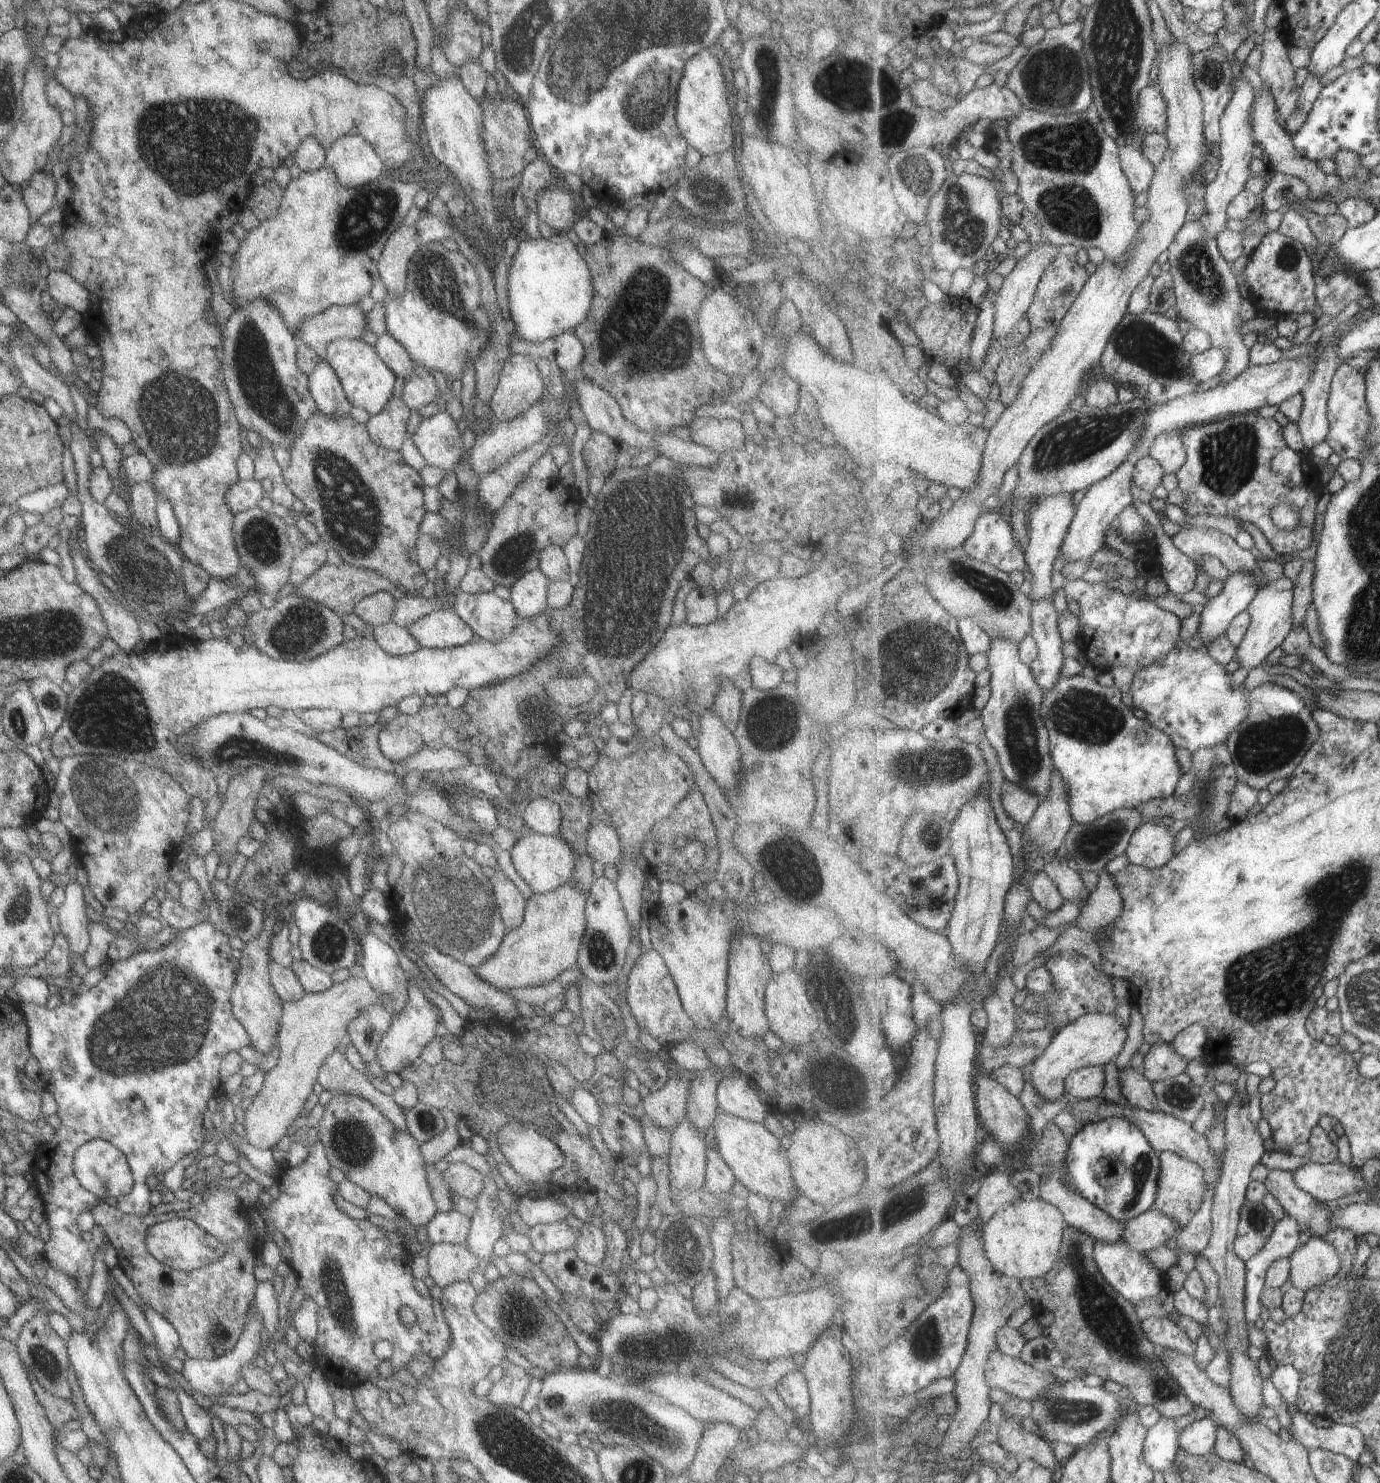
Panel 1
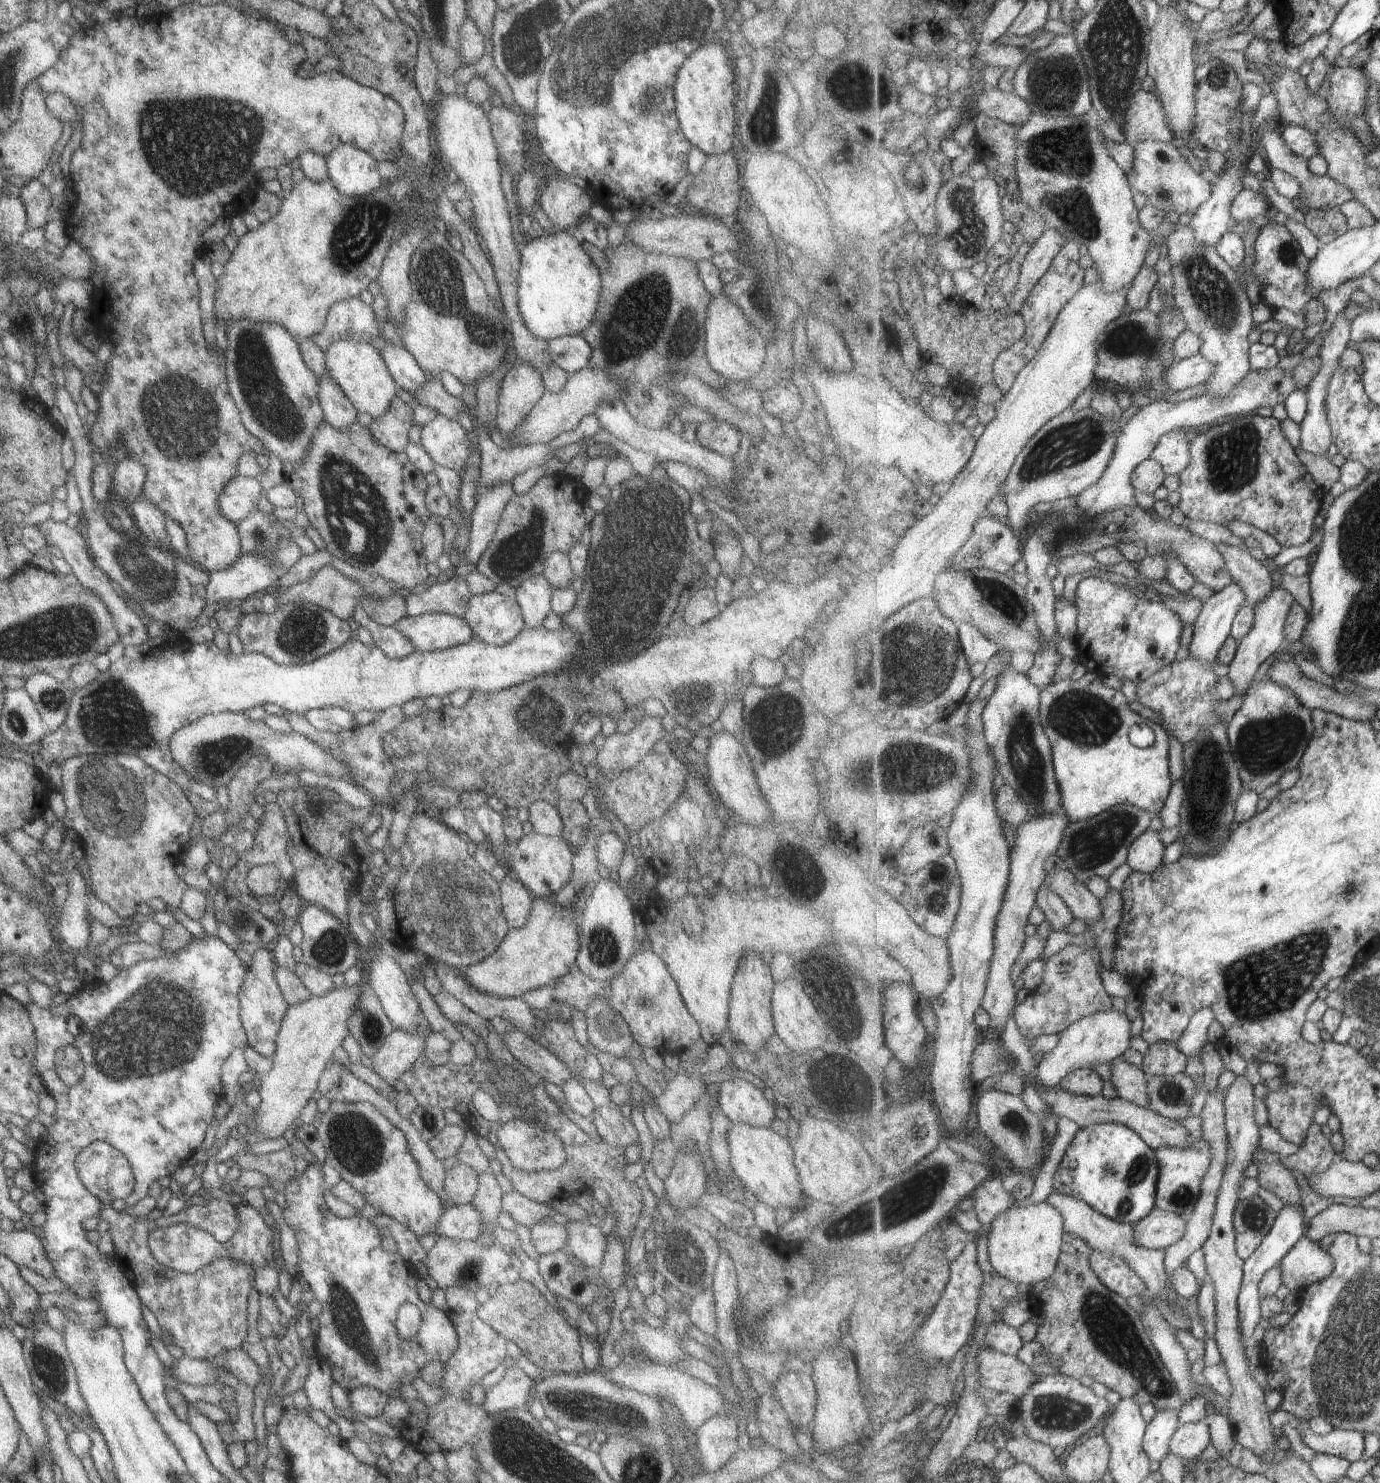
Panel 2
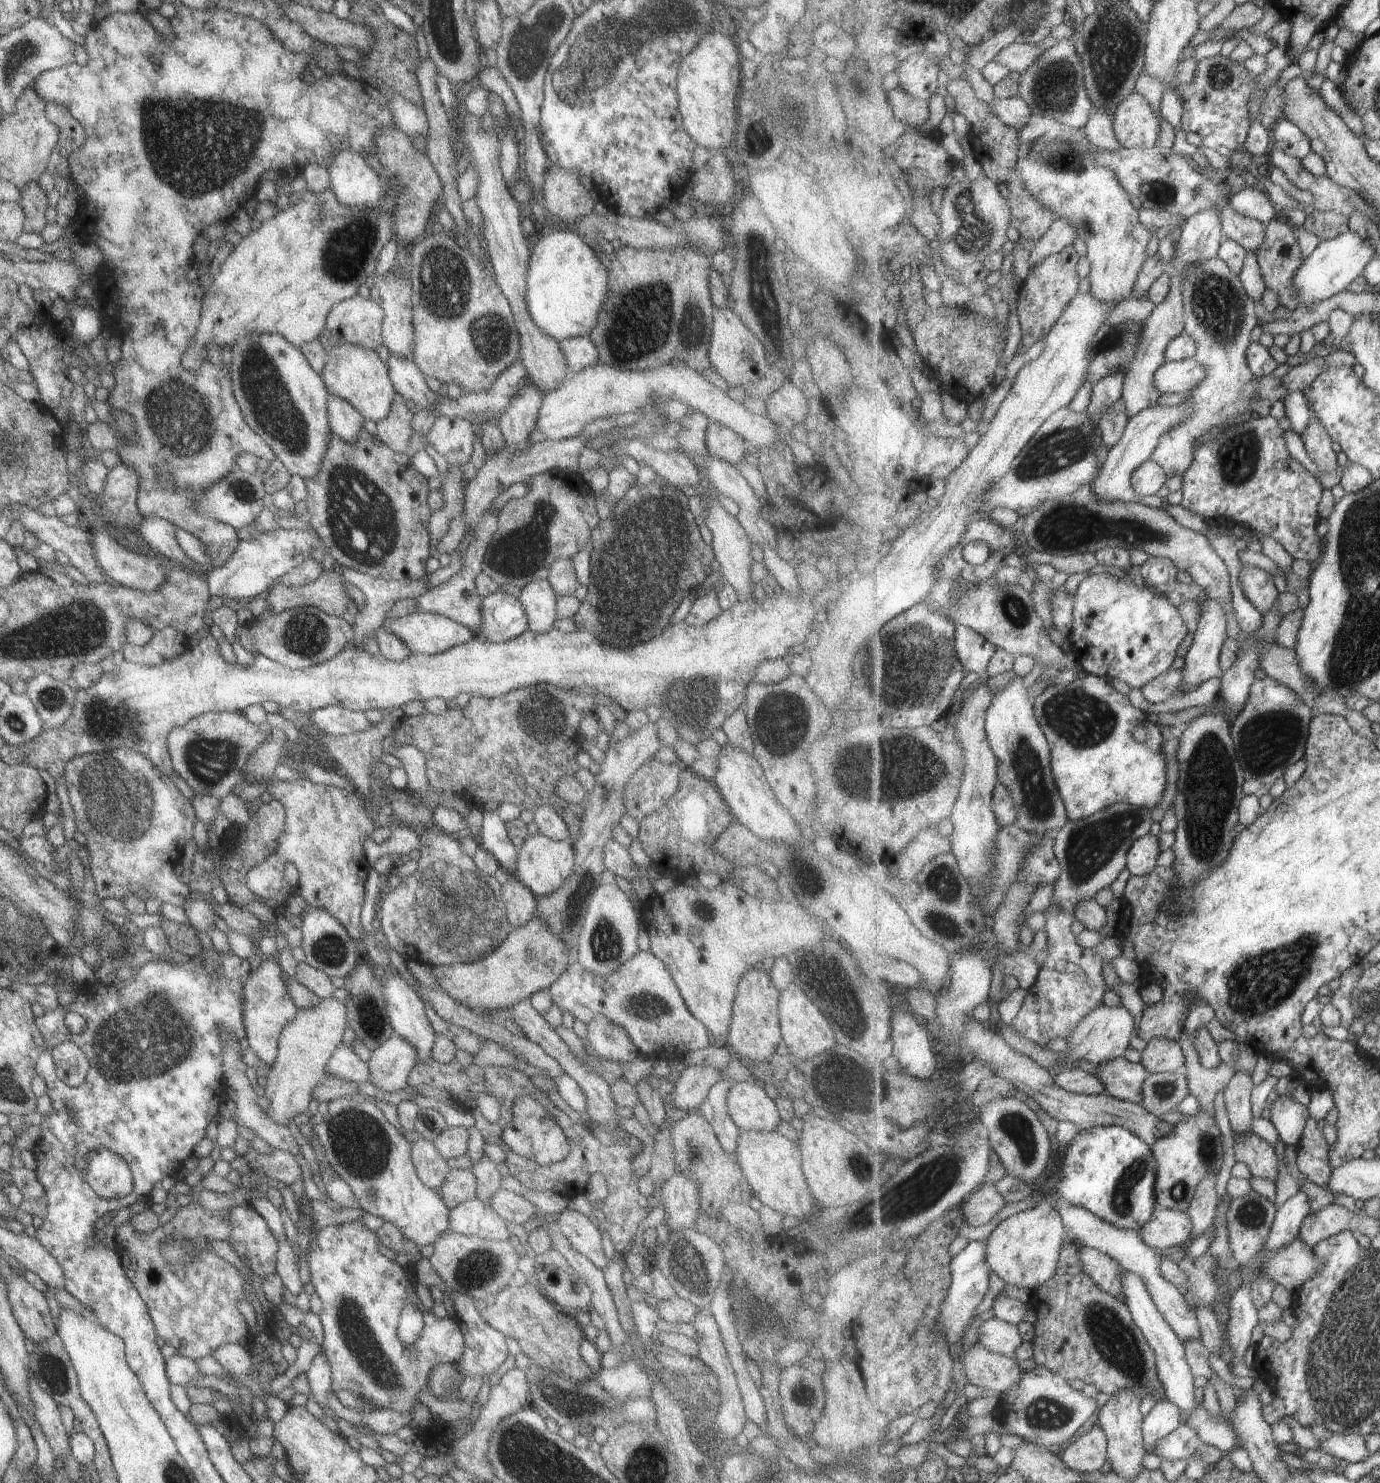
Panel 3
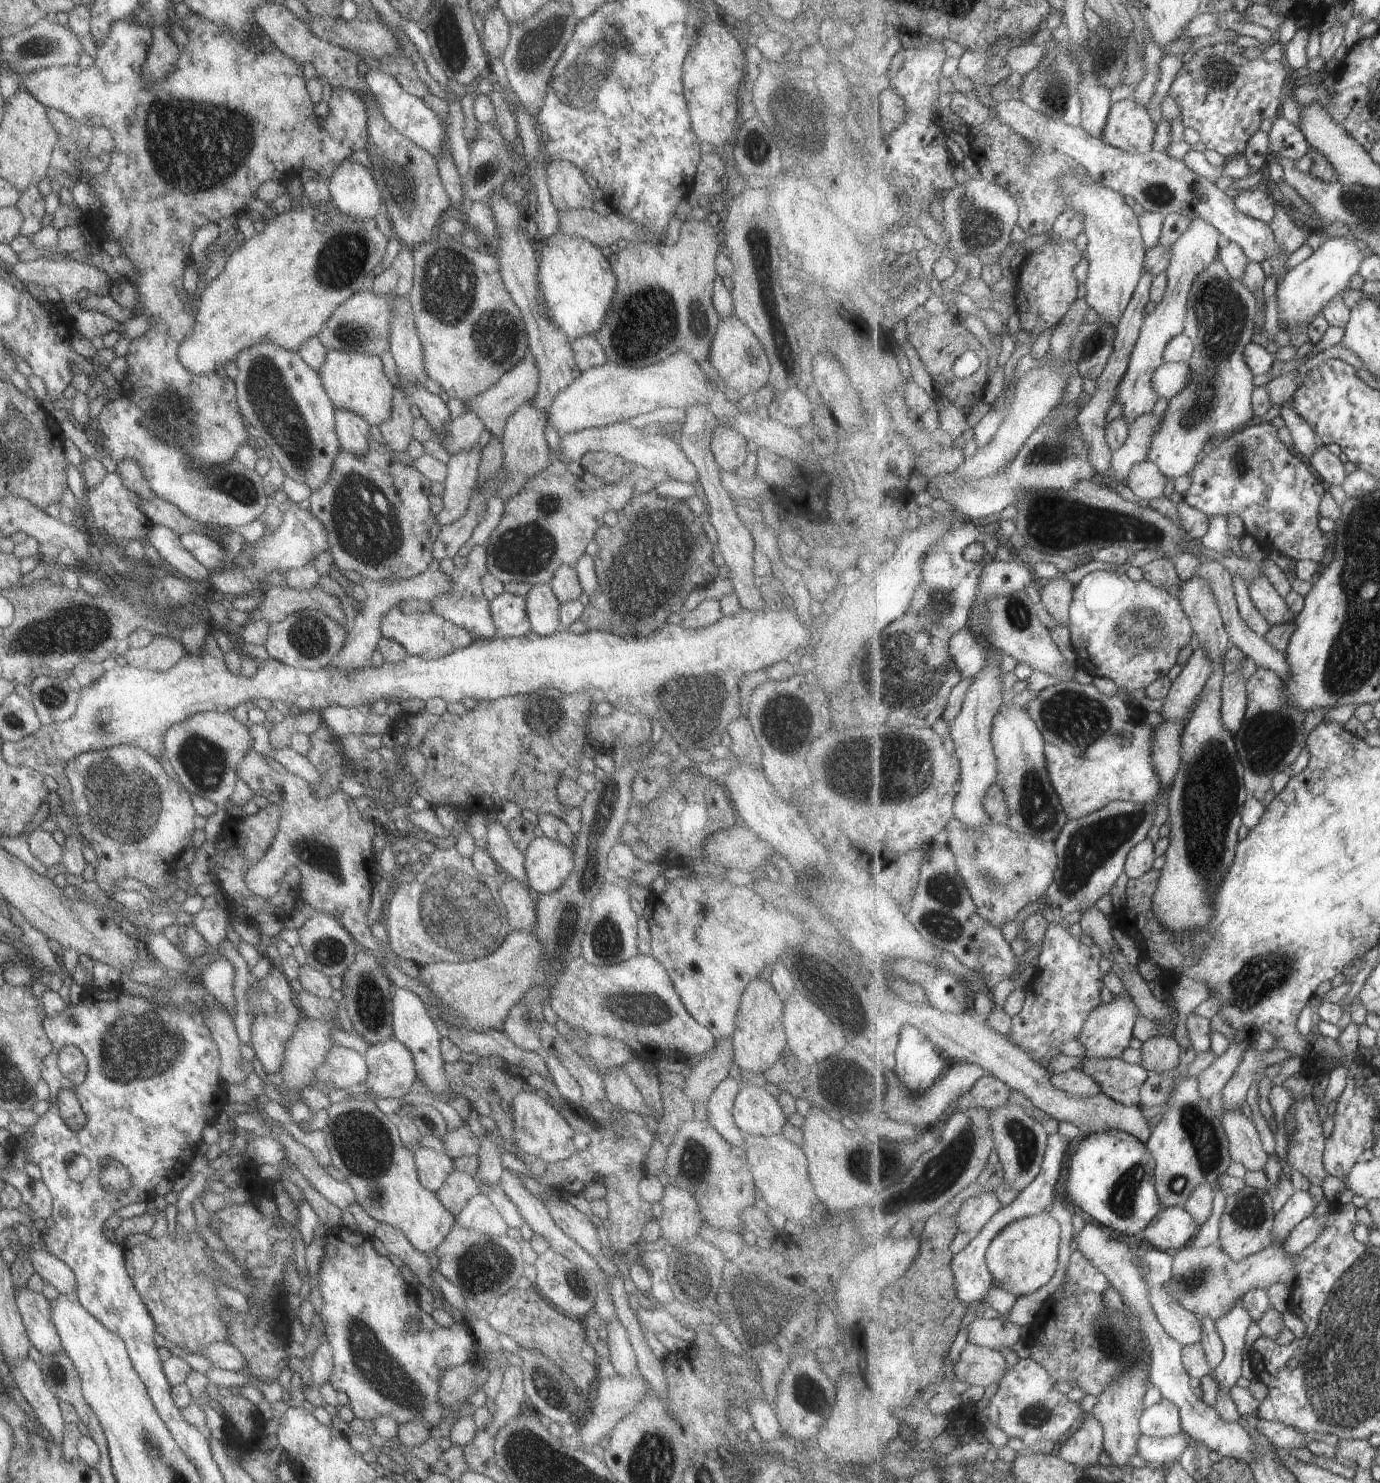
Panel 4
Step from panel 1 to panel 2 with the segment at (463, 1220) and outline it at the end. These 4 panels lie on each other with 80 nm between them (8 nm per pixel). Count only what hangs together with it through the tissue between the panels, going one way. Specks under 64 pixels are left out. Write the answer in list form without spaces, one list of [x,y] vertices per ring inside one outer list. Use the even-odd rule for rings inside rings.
[[[472,1204],[449,1205],[438,1218],[434,1238],[447,1237],[455,1240],[475,1239],[480,1233],[480,1214]]]

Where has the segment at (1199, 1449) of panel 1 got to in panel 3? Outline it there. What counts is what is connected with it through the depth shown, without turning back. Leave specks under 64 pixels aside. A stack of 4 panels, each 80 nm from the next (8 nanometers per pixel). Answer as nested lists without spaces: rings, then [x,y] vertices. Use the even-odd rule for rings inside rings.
[[[1181,1423],[1178,1429],[1168,1434],[1160,1440],[1154,1452],[1161,1461],[1167,1460],[1187,1460],[1195,1450],[1202,1444],[1202,1439],[1198,1431],[1185,1423]]]

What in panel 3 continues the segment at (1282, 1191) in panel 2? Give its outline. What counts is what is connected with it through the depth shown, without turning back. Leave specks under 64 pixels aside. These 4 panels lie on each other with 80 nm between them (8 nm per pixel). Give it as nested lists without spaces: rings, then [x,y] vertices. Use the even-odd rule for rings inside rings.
[[[1253,1131],[1233,1133],[1235,1160],[1244,1162],[1255,1177],[1277,1180],[1279,1159],[1275,1154],[1273,1145]]]

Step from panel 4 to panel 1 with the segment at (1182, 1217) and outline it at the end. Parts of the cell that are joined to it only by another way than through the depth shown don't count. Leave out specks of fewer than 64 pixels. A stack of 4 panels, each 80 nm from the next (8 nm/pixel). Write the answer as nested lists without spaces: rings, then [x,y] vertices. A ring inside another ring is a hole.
[[[1157,1208],[1149,1209],[1126,1225],[1127,1244],[1144,1255],[1165,1246],[1171,1238],[1177,1238],[1182,1229],[1178,1220]]]

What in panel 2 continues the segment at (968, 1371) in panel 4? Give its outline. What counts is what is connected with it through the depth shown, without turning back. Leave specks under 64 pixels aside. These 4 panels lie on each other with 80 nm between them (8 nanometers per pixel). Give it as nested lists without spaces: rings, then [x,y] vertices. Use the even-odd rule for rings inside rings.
[[[991,1348],[980,1350],[978,1363],[978,1375],[985,1389],[1008,1392],[1017,1398],[1022,1398],[1039,1376],[1017,1355],[1006,1355]]]

